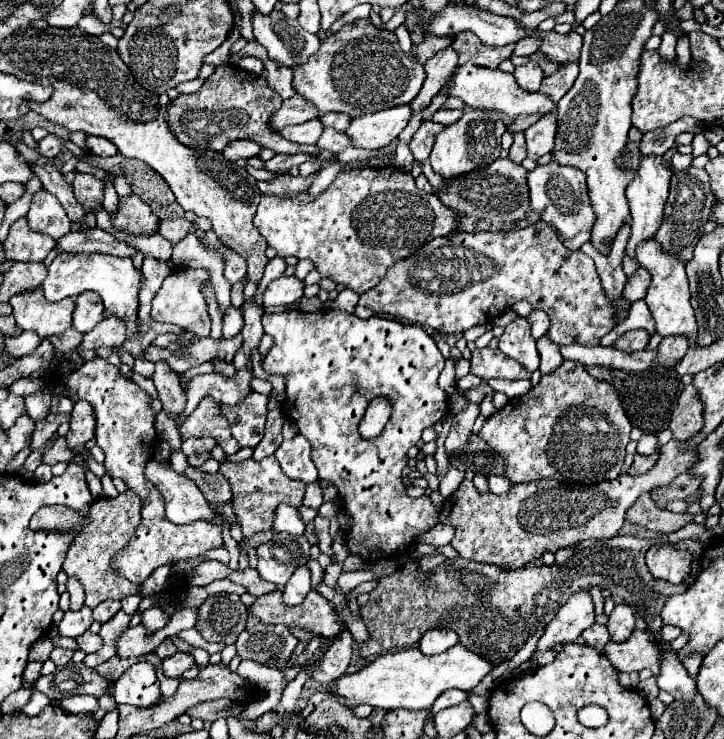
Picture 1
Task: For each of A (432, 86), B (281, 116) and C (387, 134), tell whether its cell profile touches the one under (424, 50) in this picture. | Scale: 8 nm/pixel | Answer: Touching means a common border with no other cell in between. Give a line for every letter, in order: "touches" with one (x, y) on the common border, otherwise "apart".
A: touches (424, 71)
B: touches (309, 103)
C: touches (381, 110)

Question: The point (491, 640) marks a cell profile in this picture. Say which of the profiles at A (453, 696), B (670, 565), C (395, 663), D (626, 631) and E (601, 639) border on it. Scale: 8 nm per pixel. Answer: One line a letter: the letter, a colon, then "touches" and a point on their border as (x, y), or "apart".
A: apart
B: touches (653, 575)
C: touches (477, 653)
D: touches (628, 605)
E: apart

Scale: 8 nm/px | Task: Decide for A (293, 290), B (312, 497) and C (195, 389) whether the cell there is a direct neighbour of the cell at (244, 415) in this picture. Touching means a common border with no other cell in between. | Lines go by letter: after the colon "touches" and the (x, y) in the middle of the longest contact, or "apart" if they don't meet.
A: apart
B: apart
C: touches (239, 404)

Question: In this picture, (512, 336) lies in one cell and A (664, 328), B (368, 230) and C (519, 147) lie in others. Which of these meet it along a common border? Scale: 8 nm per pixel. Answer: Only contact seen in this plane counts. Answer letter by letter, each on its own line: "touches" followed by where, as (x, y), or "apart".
A: apart
B: apart
C: apart

